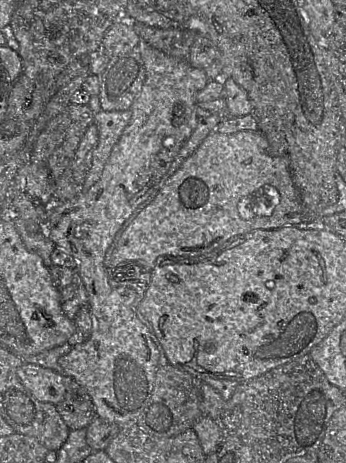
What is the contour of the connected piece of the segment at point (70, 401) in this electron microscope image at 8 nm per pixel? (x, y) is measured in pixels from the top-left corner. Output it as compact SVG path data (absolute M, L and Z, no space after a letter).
M75 380L71 381L63 401L56 408L70 430L86 428L97 416L90 395Z

